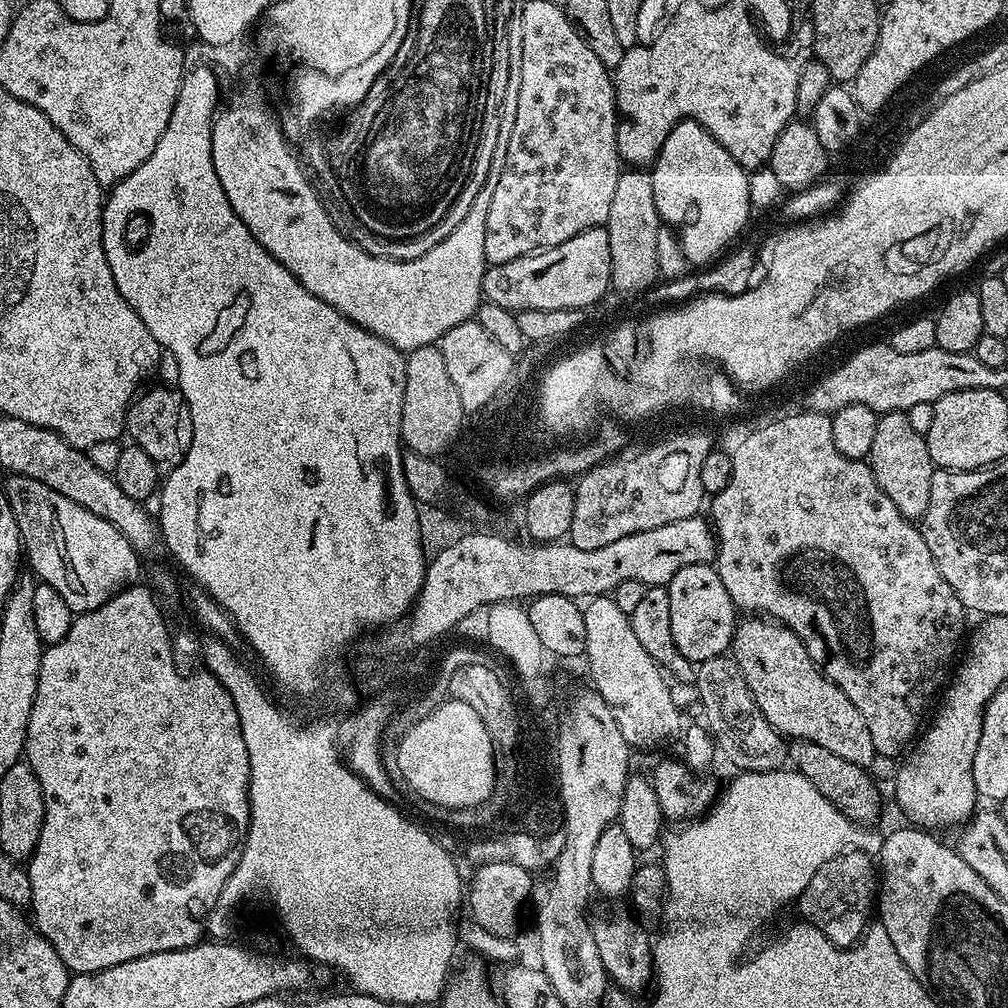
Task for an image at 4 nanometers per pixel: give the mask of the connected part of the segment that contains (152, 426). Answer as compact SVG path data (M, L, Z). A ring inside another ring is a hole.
M159 386L141 391L128 408L126 436L135 447L146 450L154 464L175 466L184 459L194 438L194 418L186 398L176 386Z

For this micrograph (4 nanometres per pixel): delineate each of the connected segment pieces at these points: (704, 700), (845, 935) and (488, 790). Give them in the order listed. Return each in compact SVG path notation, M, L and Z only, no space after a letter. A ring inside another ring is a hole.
M725 654L704 659L694 670L696 692L708 726L716 741L717 751L742 772L762 773L779 771L787 763L787 741L776 728L766 722L758 710L749 686L742 676L735 657Z
M863 850L847 851L840 856L829 855L821 863L814 878L810 878L806 890L798 898L798 905L800 904L799 919L813 924L818 930L822 930L822 934L828 937L829 942L836 948L850 948L859 941L869 927L868 915L871 912L873 915L874 905L878 900L878 868L873 857L871 860L867 854L868 852Z
M451 698L438 703L432 713L413 725L395 745L396 768L400 776L421 796L429 800L429 805L446 808L474 807L487 800L493 799L498 785L496 781L496 753L492 746L492 739L477 712L466 702L458 702Z

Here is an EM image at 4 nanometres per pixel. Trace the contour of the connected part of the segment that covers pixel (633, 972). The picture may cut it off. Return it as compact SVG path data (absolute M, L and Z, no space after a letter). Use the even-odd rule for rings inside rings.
M608 902L605 908L594 911L590 916L590 923L594 936L594 943L598 946L599 957L602 958L602 966L613 985L629 994L640 994L644 987L649 987L654 976L652 963L653 941L648 940L644 928L635 920L633 909L624 902Z

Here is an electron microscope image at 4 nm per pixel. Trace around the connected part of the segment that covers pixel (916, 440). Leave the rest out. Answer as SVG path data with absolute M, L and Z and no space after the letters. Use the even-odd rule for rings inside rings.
M886 412L880 416L868 463L879 488L899 512L911 520L921 519L929 505L931 479L936 467L930 458L927 437L913 430L907 413Z

